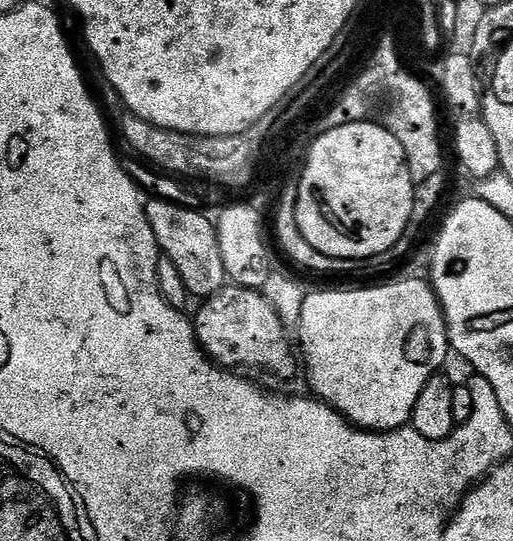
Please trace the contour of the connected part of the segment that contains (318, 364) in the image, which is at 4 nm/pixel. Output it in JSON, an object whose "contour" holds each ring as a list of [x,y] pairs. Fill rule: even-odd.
{"contour":[[[397,280],[394,284],[381,284],[378,288],[357,288],[354,292],[309,292],[301,307],[301,318],[296,321],[297,336],[301,339],[299,356],[305,359],[305,376],[313,387],[312,395],[335,409],[340,416],[345,417],[350,424],[365,429],[366,432],[393,432],[396,428],[404,428],[413,419],[415,402],[419,402],[419,394],[423,394],[423,386],[432,376],[438,375],[445,364],[445,359],[451,356],[449,332],[445,329],[445,316],[441,312],[441,303],[433,291],[430,281]]]}

